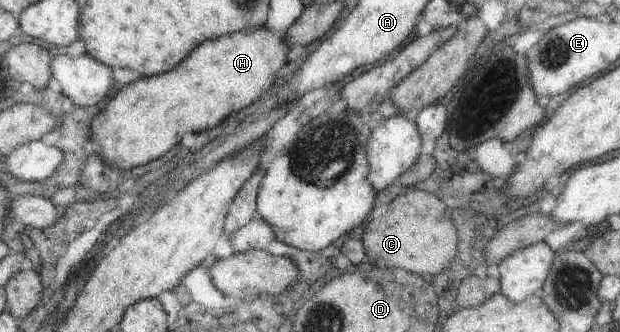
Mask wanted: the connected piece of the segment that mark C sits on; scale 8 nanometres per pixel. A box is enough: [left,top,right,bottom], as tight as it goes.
[340,188,456,277]

